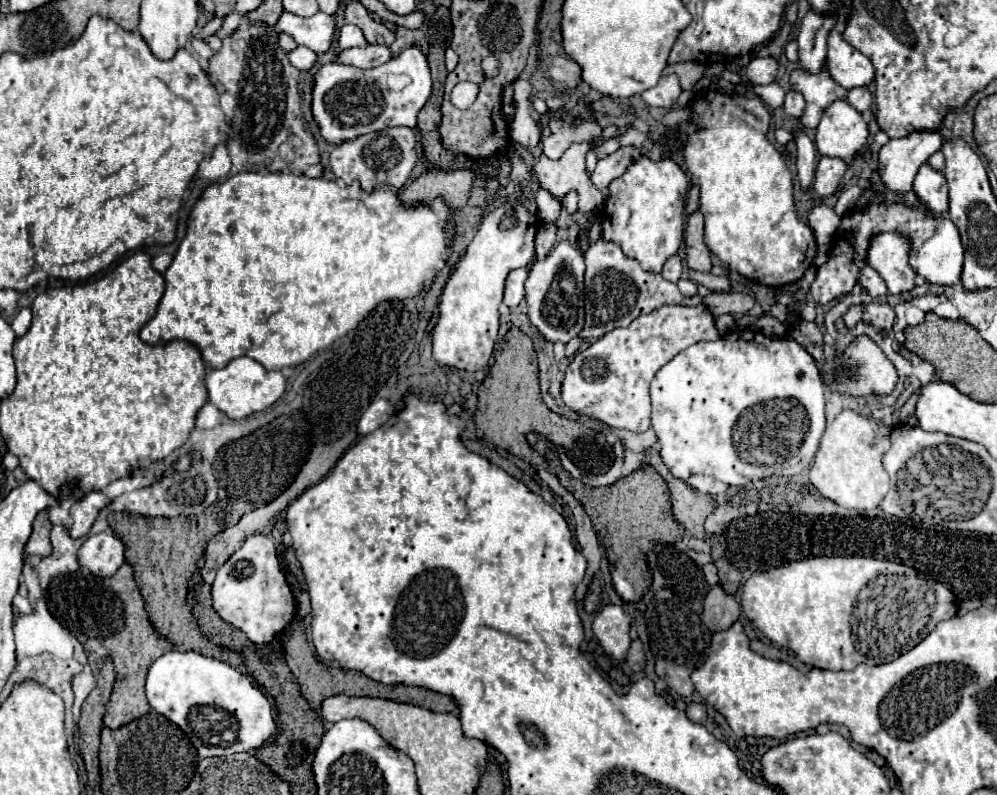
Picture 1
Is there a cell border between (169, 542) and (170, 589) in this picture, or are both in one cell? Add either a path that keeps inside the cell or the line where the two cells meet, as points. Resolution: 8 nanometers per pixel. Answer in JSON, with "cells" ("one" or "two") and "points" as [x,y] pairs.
{"cells":"one","points":[[164,569]]}

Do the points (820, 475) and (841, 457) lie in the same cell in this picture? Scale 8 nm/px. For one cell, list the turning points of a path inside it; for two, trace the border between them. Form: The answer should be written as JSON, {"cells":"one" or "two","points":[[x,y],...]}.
{"cells":"one","points":[[830,468]]}

